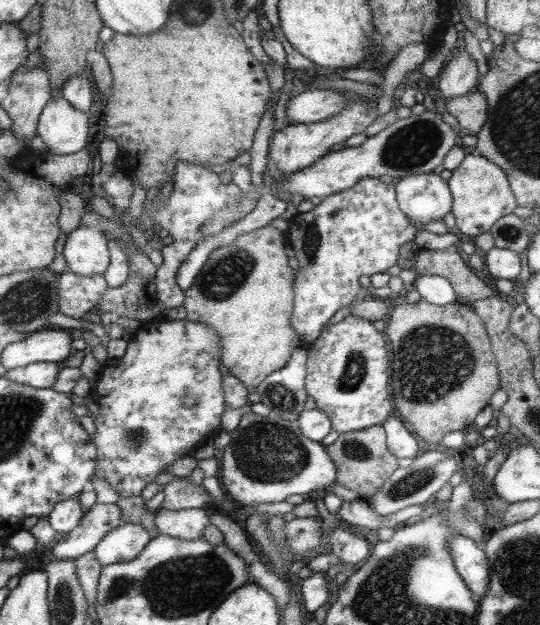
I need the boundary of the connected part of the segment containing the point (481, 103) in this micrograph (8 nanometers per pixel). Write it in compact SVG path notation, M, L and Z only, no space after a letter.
M480 91L469 92L446 100L447 112L457 118L463 134L475 136L486 123L488 104L486 96Z

